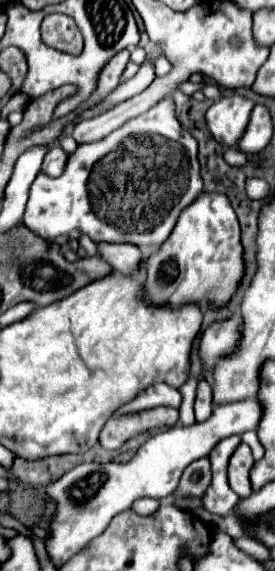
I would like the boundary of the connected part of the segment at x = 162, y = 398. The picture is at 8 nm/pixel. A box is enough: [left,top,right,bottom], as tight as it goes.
[118,384,182,412]

